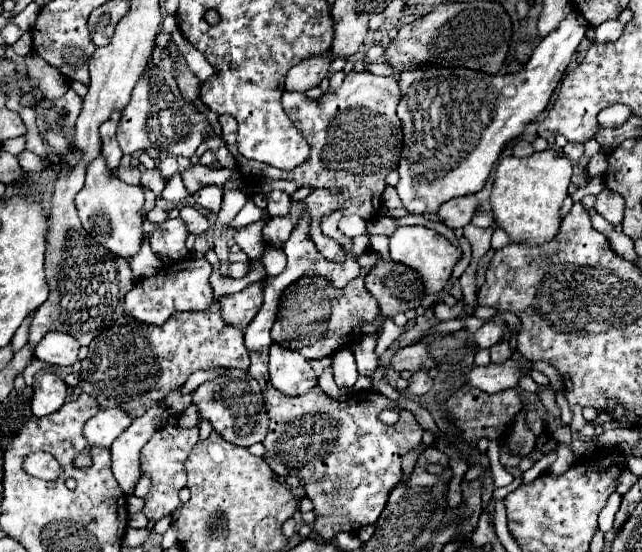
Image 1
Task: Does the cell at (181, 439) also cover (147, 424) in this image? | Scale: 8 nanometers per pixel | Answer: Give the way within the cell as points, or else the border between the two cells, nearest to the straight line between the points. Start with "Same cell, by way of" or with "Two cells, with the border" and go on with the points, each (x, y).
Two cells, with the border (143, 477), (140, 469), (141, 450), (147, 445), (147, 442), (149, 442), (149, 440), (153, 437), (153, 434), (160, 427), (162, 427), (162, 425)

